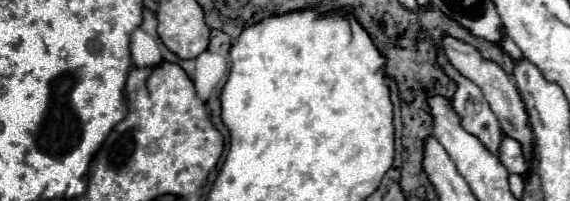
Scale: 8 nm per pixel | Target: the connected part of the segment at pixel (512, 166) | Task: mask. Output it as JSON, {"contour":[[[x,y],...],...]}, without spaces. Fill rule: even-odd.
{"contour":[[[504,138],[504,142],[502,142],[502,146],[500,146],[500,162],[506,166],[506,170],[510,172],[510,174],[526,174],[528,170],[532,170],[534,166],[536,166],[536,158],[530,162],[530,164],[526,164],[524,162],[524,156],[522,156],[522,148],[520,148],[520,144],[516,142],[516,140],[512,140],[512,138]]]}

